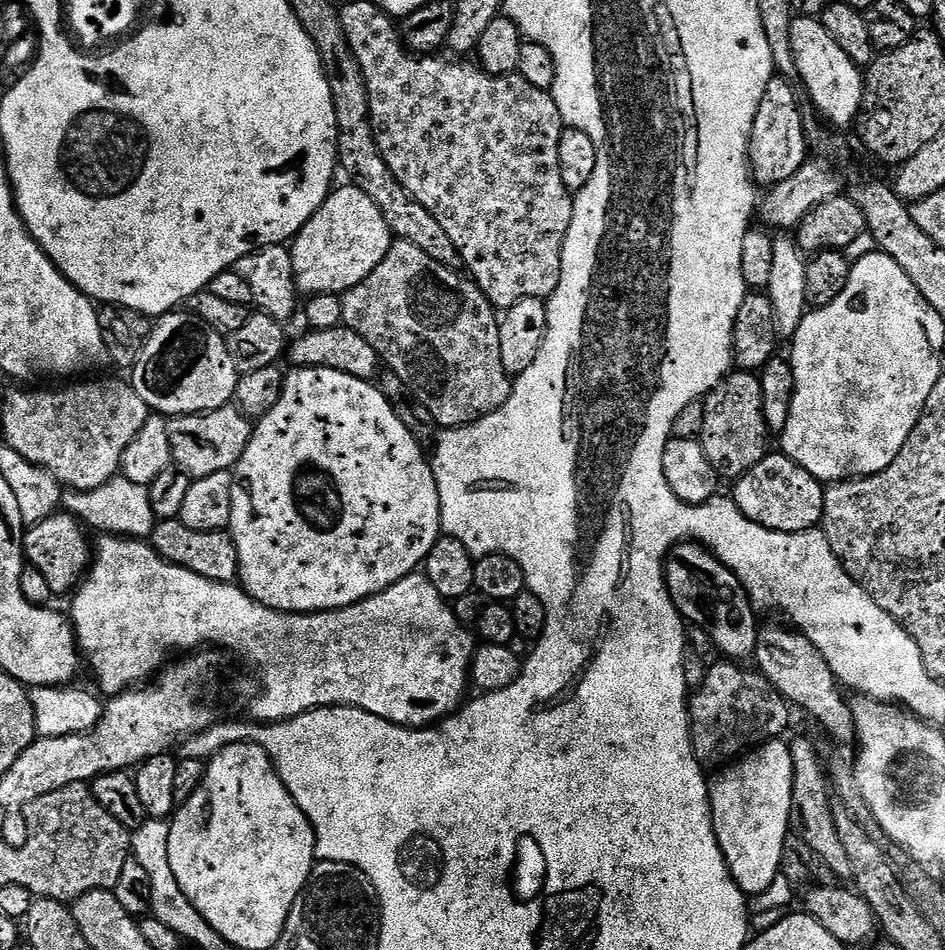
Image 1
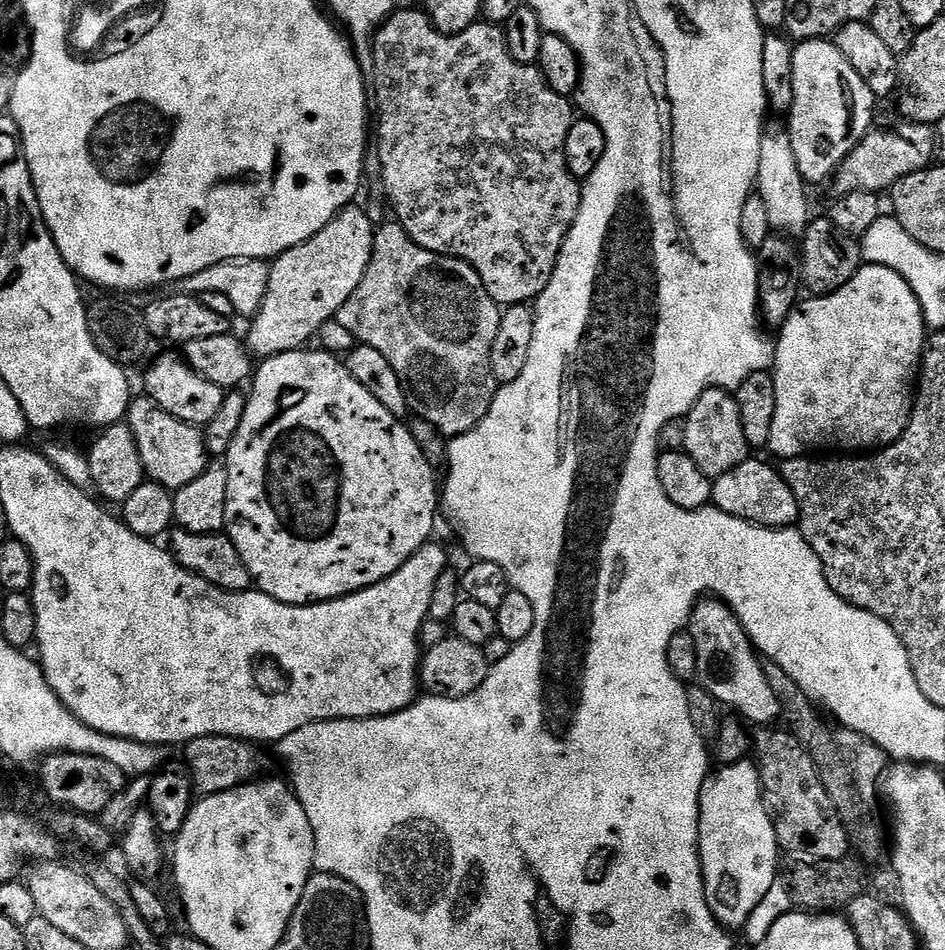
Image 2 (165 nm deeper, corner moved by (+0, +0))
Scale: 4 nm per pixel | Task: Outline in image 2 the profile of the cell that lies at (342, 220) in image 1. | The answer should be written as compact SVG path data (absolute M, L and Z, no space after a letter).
M349 206L318 230L314 238L286 250L271 261L270 284L266 298L262 298L262 306L251 317L252 329L246 335L246 347L253 357L267 358L277 356L279 352L295 352L303 349L308 339L317 335L320 327L338 314L338 310L358 290L358 282L362 282L362 274L366 274L366 266L370 266L370 258L374 250L376 228L363 207Z

